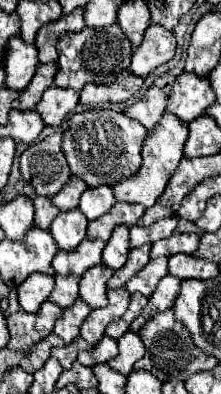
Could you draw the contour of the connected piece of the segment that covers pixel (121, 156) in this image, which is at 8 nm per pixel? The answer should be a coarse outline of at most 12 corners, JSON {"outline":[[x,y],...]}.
{"outline":[[122,112],[68,120],[62,152],[90,188],[138,172],[148,130]]}

